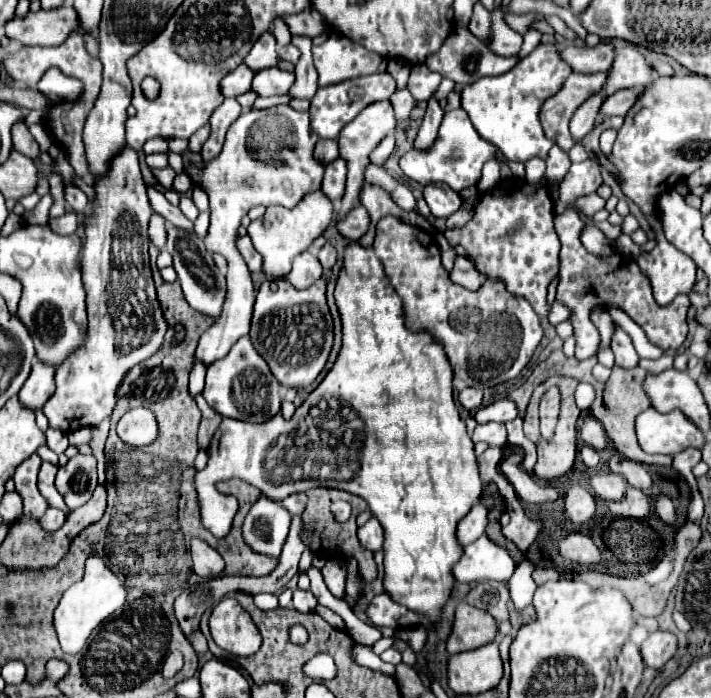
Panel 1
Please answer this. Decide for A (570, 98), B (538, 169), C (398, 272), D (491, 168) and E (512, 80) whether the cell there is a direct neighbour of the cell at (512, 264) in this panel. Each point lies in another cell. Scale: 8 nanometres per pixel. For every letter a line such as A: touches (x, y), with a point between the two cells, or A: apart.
A: touches (560, 148)
B: touches (541, 178)
C: touches (515, 294)
D: touches (492, 187)
E: touches (549, 150)

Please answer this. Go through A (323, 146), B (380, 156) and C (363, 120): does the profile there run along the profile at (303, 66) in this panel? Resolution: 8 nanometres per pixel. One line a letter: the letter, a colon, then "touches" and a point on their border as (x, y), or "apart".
A: apart
B: apart
C: apart

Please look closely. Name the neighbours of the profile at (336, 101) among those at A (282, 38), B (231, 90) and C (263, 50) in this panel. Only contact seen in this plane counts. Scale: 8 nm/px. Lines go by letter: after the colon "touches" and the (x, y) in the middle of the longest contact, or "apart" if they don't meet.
A: apart
B: apart
C: apart

